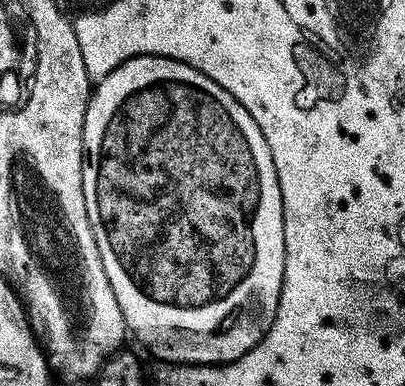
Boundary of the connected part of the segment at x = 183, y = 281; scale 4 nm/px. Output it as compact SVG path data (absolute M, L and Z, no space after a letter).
M139 54L136 58L127 60L119 68L115 68L106 78L100 79L92 87L81 139L85 145L83 200L87 200L87 216L91 220L91 228L95 232L95 244L99 244L99 256L103 260L103 269L107 272L107 280L111 280L111 288L115 288L115 300L119 300L119 308L125 317L128 333L132 337L134 334L155 357L162 358L165 362L173 362L172 364L224 364L234 362L239 356L251 352L251 348L255 348L255 344L259 344L259 340L263 340L263 336L271 328L271 324L275 320L275 312L279 308L279 296L285 275L285 237L283 236L283 196L275 172L275 160L271 160L271 148L267 148L267 140L263 136L263 132L259 132L259 124L255 124L255 120L247 112L247 108L243 108L243 104L239 104L239 100L235 100L235 96L231 96L231 92L219 88L219 84L215 84L215 80L211 80L205 74L200 74L198 70L187 64L176 62L173 58L160 58L158 54Z

